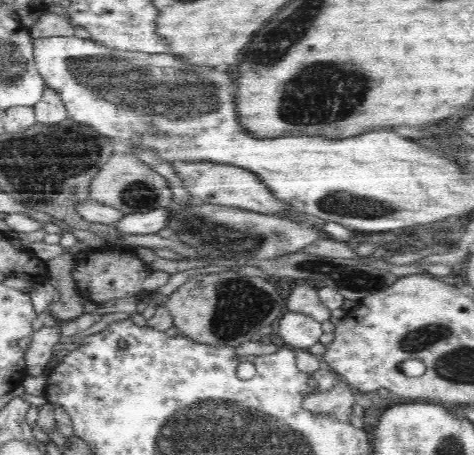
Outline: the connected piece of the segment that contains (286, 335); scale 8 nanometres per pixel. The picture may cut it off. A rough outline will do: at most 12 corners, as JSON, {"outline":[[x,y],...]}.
{"outline":[[288,311],[279,319],[279,335],[292,349],[320,343],[321,322]]}

